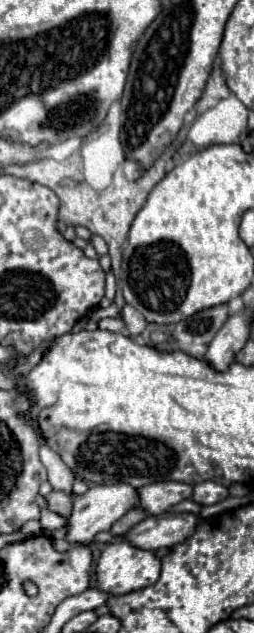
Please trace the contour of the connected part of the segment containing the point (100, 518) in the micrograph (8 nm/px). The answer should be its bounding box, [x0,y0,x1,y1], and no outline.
[66,483,138,543]

